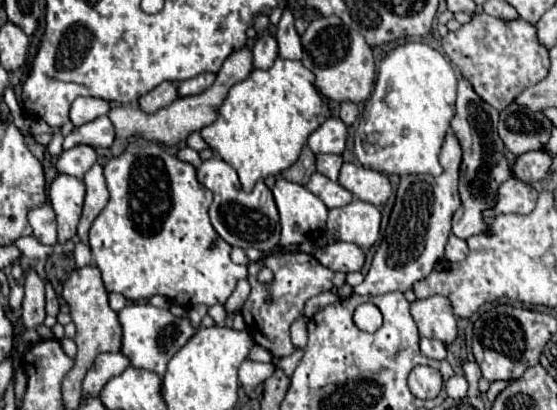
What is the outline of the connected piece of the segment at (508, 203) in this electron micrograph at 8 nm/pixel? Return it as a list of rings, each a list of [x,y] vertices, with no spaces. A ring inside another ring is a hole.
[[[508,179],[498,189],[496,205],[492,209],[484,209],[484,217],[496,217],[502,213],[532,213],[536,199],[538,191],[532,185],[526,185],[520,179]]]

